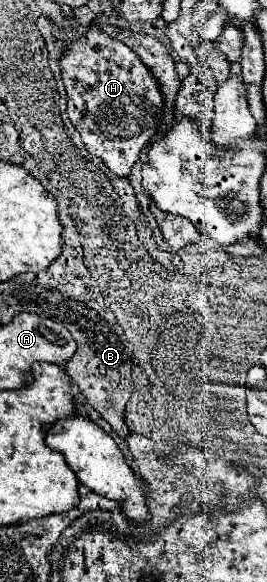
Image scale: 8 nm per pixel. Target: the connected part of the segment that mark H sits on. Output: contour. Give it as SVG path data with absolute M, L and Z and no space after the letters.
M92 26L84 38L76 40L64 52L60 64L68 94L68 118L80 132L88 152L102 158L102 162L106 162L110 172L114 172L116 176L130 176L130 168L138 160L142 146L154 138L164 116L164 100L156 78L152 78L152 72L133 50L124 43L102 34L96 26Z

